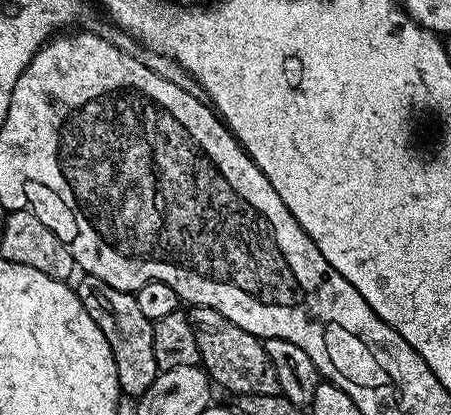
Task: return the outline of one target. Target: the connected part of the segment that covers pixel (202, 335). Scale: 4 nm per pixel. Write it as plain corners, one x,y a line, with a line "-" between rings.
196,305
189,310
192,331
196,331
196,343
200,346
202,368
210,375
215,386
223,385
231,395
276,395
278,380
276,367
268,359
265,344
253,337
244,327
236,327
232,319
224,319
220,311
207,305

